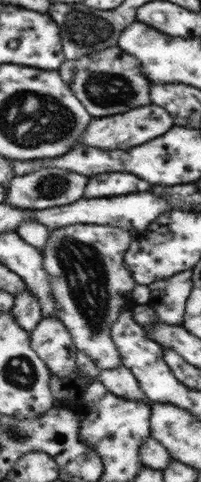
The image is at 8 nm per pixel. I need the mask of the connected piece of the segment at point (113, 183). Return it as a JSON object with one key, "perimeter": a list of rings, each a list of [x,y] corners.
{"perimeter":[[[109,172],[91,177],[91,187],[87,187],[87,197],[113,197],[127,195],[135,191],[149,191],[151,185],[131,173]]]}

